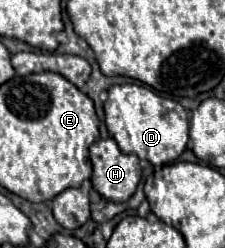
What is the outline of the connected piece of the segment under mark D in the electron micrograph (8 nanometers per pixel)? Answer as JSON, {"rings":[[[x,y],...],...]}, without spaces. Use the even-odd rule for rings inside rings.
{"rings":[[[140,83],[114,85],[108,89],[108,101],[104,103],[106,127],[124,153],[134,153],[152,165],[166,165],[176,161],[188,143],[188,117],[178,101],[156,93]]]}

